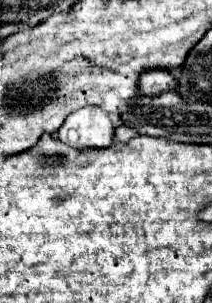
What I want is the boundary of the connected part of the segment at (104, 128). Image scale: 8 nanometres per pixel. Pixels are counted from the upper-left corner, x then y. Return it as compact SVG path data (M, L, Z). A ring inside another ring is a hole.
M86 106L72 112L64 120L56 136L76 150L106 148L114 142L114 122L104 110L96 106Z

